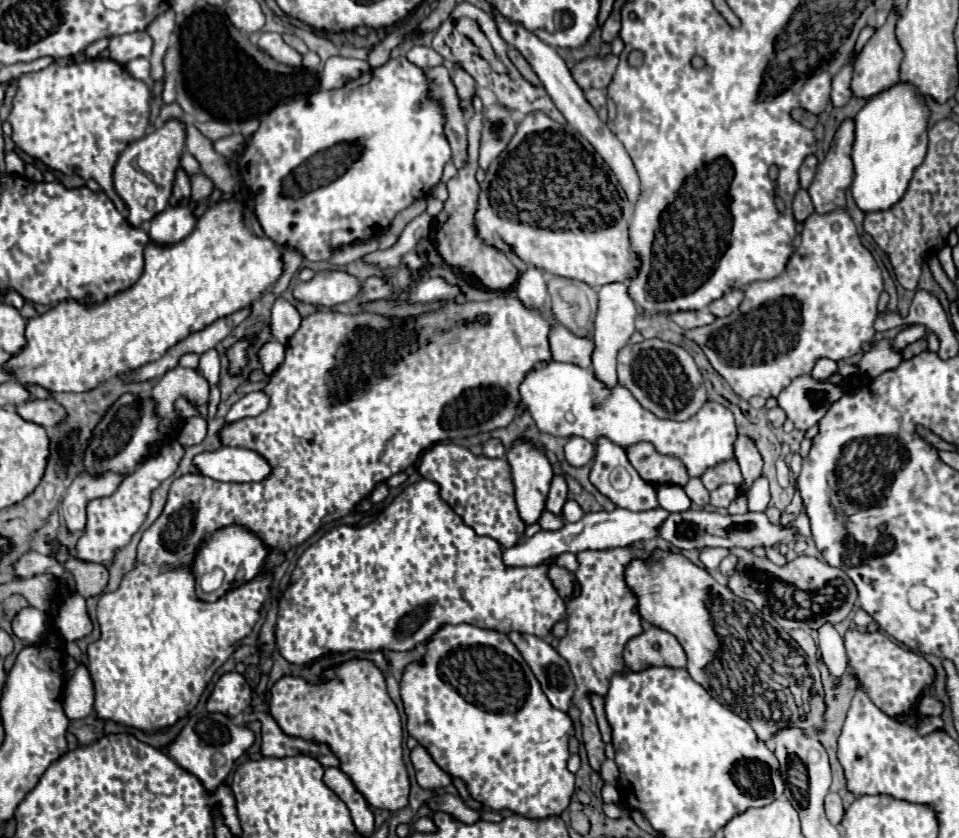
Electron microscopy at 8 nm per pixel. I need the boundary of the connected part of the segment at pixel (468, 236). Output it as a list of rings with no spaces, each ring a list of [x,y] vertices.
[[[478,94],[472,96],[472,106],[474,106],[474,112],[470,114],[470,120],[468,120],[468,156],[470,156],[470,162],[466,168],[460,168],[458,174],[454,178],[450,178],[446,184],[450,198],[446,200],[444,210],[435,218],[434,244],[437,251],[442,254],[442,258],[450,266],[460,268],[468,276],[470,274],[476,276],[490,290],[508,290],[516,282],[518,270],[512,266],[512,262],[506,258],[504,252],[486,244],[478,236],[478,230],[474,224],[474,216],[478,210],[478,192],[480,192],[480,186],[478,186],[474,174],[478,170],[478,144],[480,144],[480,130],[482,130],[482,100]]]

